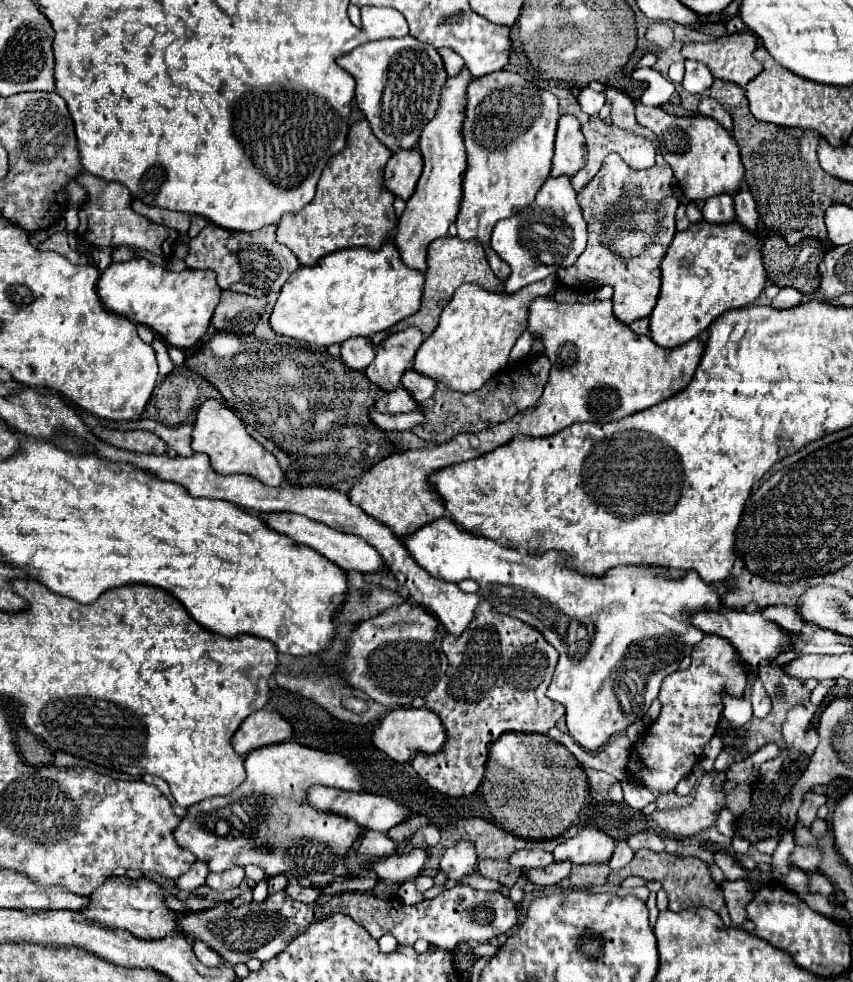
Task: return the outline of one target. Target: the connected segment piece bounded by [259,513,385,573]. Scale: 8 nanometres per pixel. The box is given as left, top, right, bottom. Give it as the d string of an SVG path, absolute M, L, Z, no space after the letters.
M261 513L259 515L267 527L271 527L273 531L281 533L281 535L287 535L289 539L293 539L295 543L299 545L307 545L311 549L315 549L317 553L321 553L325 559L329 559L331 563L339 565L341 569L345 571L359 571L359 573L375 573L379 569L383 569L383 559L379 559L379 553L363 543L363 539L357 539L357 535L347 535L347 533L341 533L341 531L335 531L323 523L317 523L305 515L297 515L297 513L275 513L275 515L267 515L267 513Z

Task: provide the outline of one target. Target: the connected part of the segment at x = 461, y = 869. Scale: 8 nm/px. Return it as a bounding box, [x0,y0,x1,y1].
[441,841,477,879]

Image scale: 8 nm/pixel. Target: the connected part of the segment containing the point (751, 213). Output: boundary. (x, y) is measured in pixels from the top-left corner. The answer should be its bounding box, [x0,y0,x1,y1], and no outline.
[733,183,759,231]

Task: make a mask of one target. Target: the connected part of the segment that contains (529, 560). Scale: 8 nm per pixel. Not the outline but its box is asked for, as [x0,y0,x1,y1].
[401,517,721,751]

